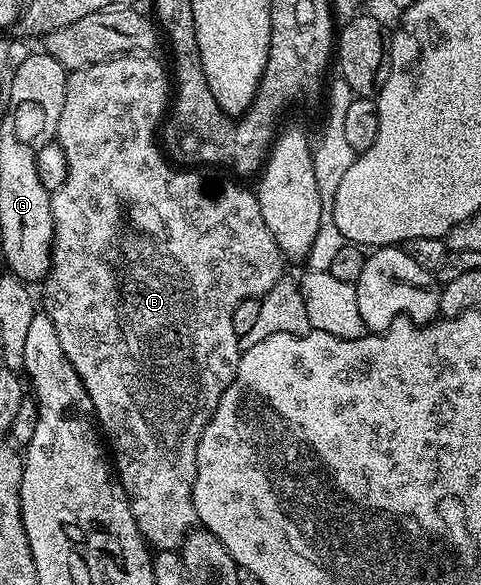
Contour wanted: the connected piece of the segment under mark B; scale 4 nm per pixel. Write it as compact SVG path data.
M153 55L111 57L107 61L88 65L85 69L78 69L66 76L63 111L59 115L55 141L66 153L67 175L63 185L51 193L53 252L49 275L43 282L43 312L51 319L51 323L55 323L55 335L59 335L59 343L63 343L67 359L71 359L71 367L75 367L83 387L87 387L95 420L100 432L107 438L117 478L121 480L121 485L129 497L129 506L135 515L135 523L145 538L145 544L157 551L180 550L185 536L198 524L193 502L193 484L197 470L199 439L211 415L219 407L219 399L223 391L227 391L242 355L241 349L238 348L238 335L232 326L232 312L245 299L264 297L283 277L286 272L285 265L287 266L286 258L281 256L281 248L275 243L271 231L267 231L267 223L263 223L263 211L259 211L257 195L252 188L244 189L233 181L225 181L222 185L208 185L197 174L200 172L182 171L174 167L167 160L166 154L158 146L158 150L153 146L153 136L156 133L158 136L159 126L166 116L170 101L171 81L167 76L166 66L164 69Z

